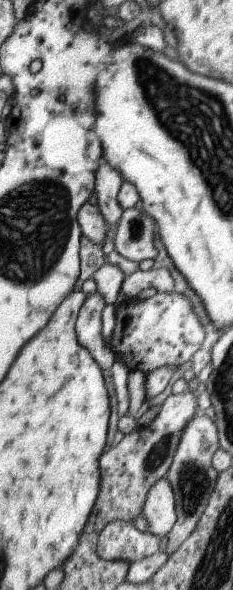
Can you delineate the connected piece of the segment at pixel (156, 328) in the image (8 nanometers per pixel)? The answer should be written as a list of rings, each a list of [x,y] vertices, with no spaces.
[[[157,292],[142,301],[124,299],[110,313],[110,320],[110,348],[115,355],[120,356],[119,361],[128,372],[148,374],[158,367],[180,367],[191,359],[205,336],[191,303],[177,292]]]

